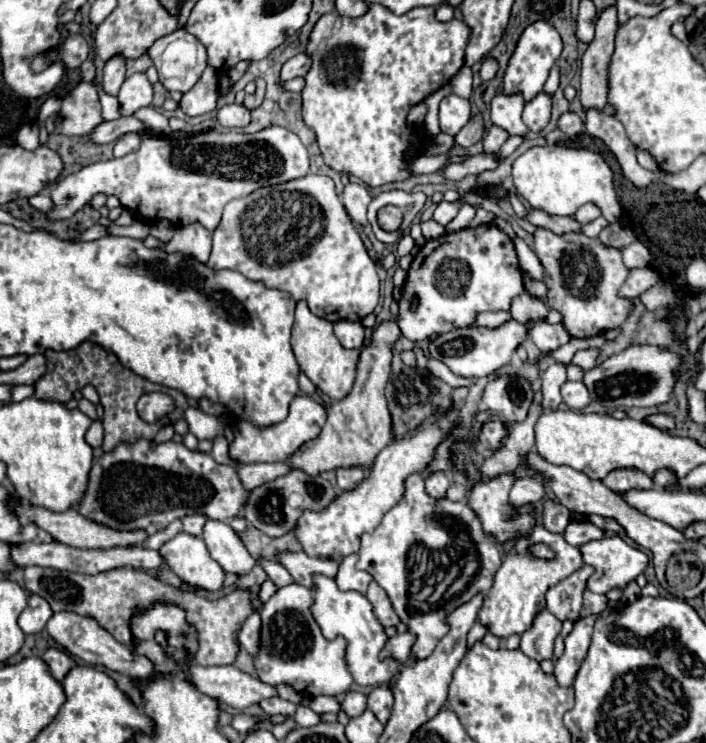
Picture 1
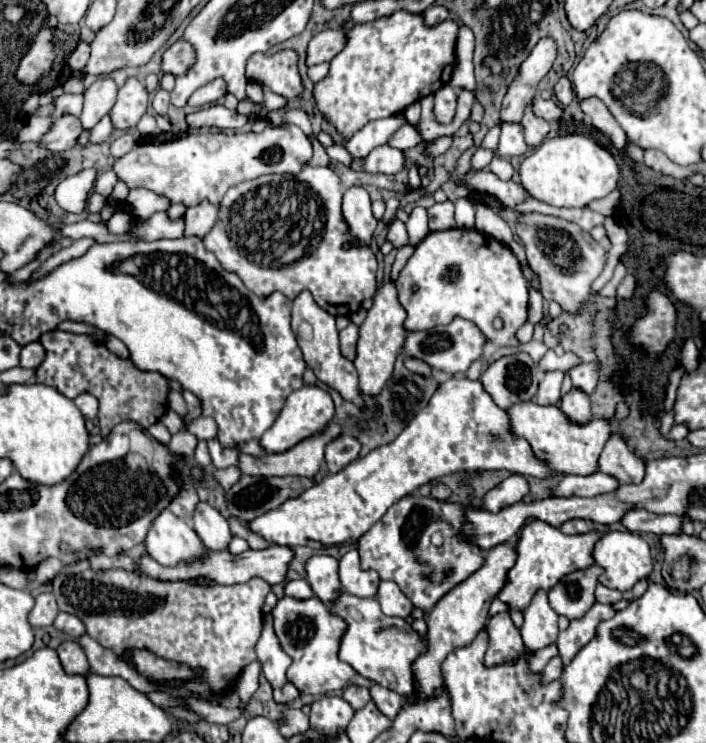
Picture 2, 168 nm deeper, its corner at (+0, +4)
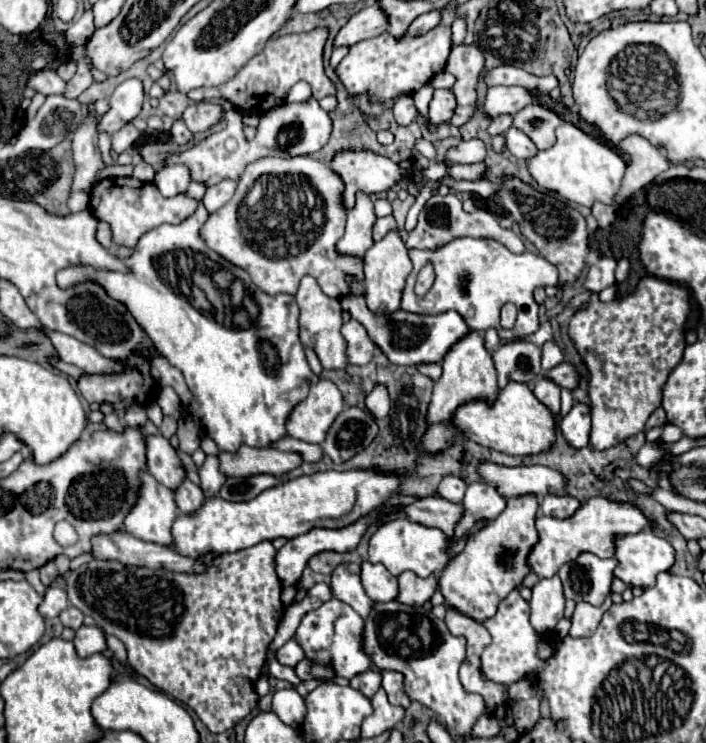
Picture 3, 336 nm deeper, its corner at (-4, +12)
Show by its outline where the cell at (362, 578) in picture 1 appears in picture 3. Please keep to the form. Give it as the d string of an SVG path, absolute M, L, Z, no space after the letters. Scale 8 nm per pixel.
M362 562L362 586L374 602L388 602L396 598L396 576L392 576L382 564Z

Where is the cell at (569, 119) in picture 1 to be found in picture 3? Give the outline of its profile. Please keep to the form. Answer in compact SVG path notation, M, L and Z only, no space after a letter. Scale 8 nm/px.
M494 86L494 88L488 88L484 112L490 118L500 114L516 114L532 102L536 102L534 94L522 86Z

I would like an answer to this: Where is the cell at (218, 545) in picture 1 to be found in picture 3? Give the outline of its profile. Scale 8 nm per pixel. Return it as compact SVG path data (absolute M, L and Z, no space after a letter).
M184 480L184 484L180 484L180 488L176 490L174 496L176 496L176 504L182 514L192 514L206 502L202 488L192 484L190 480Z

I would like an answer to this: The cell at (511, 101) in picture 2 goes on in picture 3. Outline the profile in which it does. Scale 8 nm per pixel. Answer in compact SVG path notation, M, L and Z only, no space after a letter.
M500 114L492 120L492 124L488 126L488 134L494 136L494 134L504 134L508 128L512 126L512 116L510 114Z

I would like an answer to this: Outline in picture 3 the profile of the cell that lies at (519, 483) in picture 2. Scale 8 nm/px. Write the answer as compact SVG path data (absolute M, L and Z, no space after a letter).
M474 482L468 486L466 490L466 498L464 498L464 518L460 520L460 524L456 526L456 536L450 540L450 544L456 544L458 540L462 540L472 528L474 522L484 518L484 520L494 520L500 512L504 512L506 508L506 496L502 496L494 486L486 484L486 482Z

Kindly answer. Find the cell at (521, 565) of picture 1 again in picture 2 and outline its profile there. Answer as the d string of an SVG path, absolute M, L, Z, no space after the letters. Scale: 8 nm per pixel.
M534 520L534 522L526 524L522 528L518 544L516 544L518 560L516 560L514 568L508 572L508 582L502 588L502 592L498 594L498 598L502 602L510 604L510 608L524 610L538 590L550 590L568 572L576 572L576 570L584 570L584 568L592 566L594 564L592 548L600 540L600 536L602 536L602 532L598 532L598 530L568 536L568 534L560 532L556 526L550 526L548 522L542 522L542 520Z

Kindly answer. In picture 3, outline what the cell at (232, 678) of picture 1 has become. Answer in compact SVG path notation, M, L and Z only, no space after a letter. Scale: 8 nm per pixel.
M68 606L68 608L66 608L62 614L60 614L60 620L62 620L62 624L64 624L64 626L70 626L70 628L78 630L78 628L82 626L84 614L82 614L78 608L74 608L74 606Z

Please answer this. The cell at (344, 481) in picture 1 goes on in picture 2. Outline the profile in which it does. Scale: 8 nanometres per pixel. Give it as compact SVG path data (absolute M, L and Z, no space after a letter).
M342 432L340 436L336 436L328 446L326 446L326 464L328 470L332 474L340 472L342 468L346 468L350 462L354 462L360 456L360 442L348 434Z

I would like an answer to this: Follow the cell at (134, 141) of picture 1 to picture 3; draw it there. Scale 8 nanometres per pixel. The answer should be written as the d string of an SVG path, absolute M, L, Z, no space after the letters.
M126 124L124 128L120 128L120 130L112 136L112 150L118 152L118 154L122 154L122 152L130 150L130 148L136 144L138 138L140 138L140 132L138 132L132 124Z

